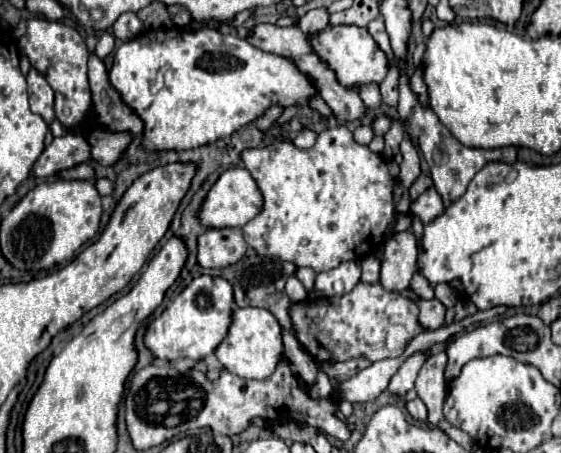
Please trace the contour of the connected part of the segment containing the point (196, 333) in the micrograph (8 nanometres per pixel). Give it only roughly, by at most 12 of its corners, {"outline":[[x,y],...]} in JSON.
{"outline":[[195,277],[143,335],[165,361],[211,355],[233,287]]}

